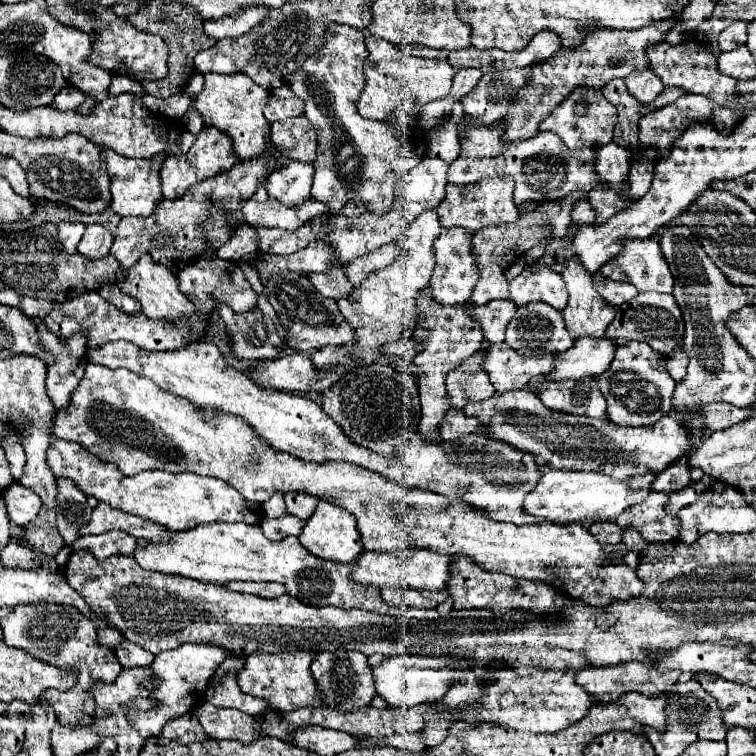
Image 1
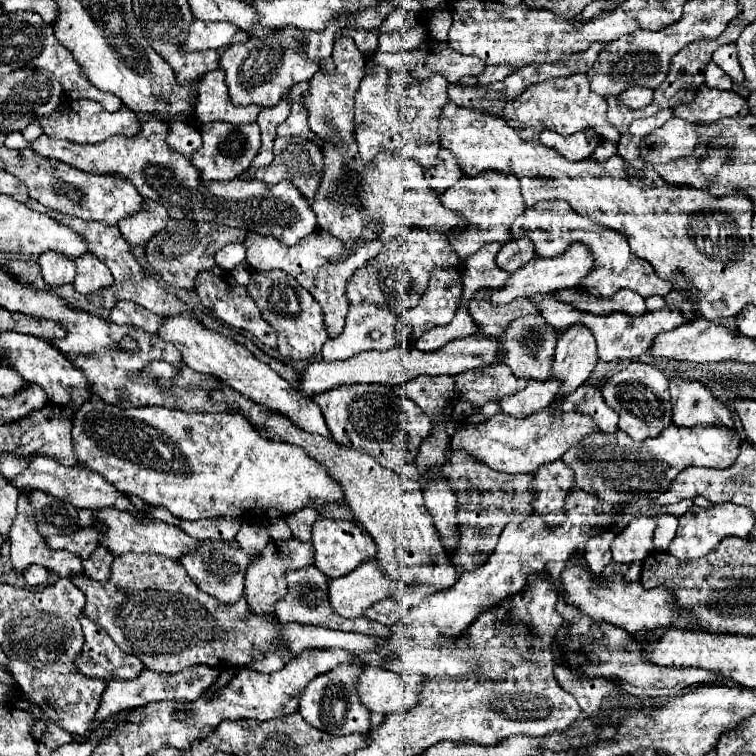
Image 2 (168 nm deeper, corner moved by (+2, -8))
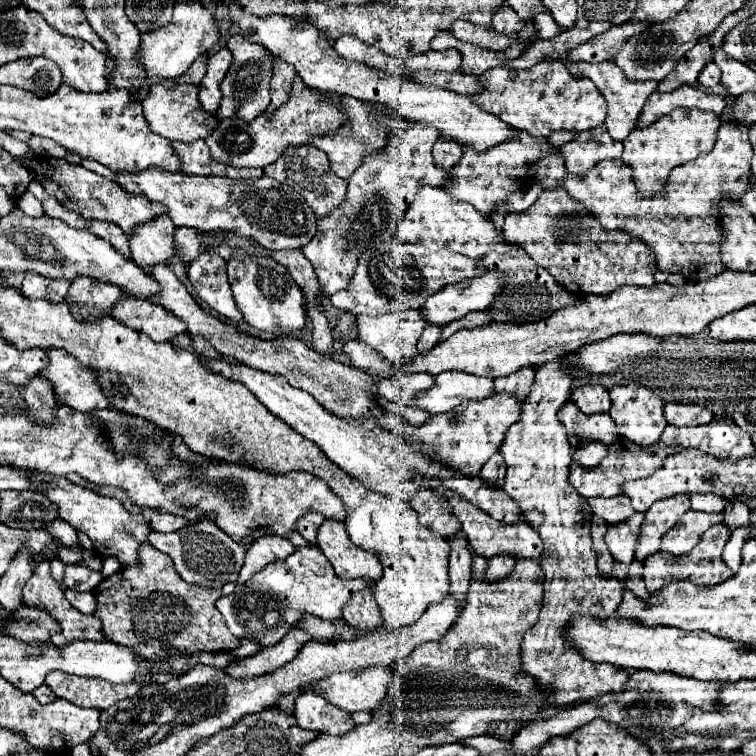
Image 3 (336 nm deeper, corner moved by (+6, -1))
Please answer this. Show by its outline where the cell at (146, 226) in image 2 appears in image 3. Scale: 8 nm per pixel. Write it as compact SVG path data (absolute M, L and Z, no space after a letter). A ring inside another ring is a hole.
M154 218L154 222L146 222L146 226L138 226L134 234L128 234L132 260L140 268L148 268L152 264L166 264L174 258L172 250L172 234L174 224L170 218Z

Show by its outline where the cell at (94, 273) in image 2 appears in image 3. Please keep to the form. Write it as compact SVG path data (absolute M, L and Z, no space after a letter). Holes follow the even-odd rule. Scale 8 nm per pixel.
M76 278L66 296L74 316L82 320L96 320L102 314L110 314L116 300L120 300L118 286L106 286L104 282L94 282L94 278Z

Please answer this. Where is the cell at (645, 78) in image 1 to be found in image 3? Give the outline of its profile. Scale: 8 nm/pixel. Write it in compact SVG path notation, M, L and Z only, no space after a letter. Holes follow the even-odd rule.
M610 60L598 62L598 64L590 64L586 61L576 62L576 64L566 62L566 66L574 76L590 78L600 93L604 94L604 98L608 102L608 116L606 116L604 126L608 128L608 132L614 140L624 140L630 134L630 130L634 130L634 124L642 112L646 98L658 88L658 82L628 82L622 70Z

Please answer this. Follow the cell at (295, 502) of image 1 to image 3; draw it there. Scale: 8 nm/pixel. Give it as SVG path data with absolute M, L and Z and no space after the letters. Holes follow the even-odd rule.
M310 512L310 514L304 514L302 518L298 518L298 532L310 542L310 544L316 544L316 530L318 526L324 522L324 516L318 514L318 512Z

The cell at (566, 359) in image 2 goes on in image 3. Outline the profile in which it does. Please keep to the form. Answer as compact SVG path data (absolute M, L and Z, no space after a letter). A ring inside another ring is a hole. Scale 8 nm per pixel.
M568 354L558 358L558 362L546 362L546 366L536 368L536 380L526 398L522 418L510 426L500 448L506 460L502 488L518 502L518 506L522 506L522 514L526 514L546 546L546 558L540 562L546 576L544 606L540 620L524 636L522 670L532 674L540 682L540 688L554 690L554 704L576 704L608 692L622 692L630 680L628 670L614 668L606 662L590 662L582 658L582 654L574 654L574 650L562 642L562 626L566 626L570 614L594 614L596 618L606 618L616 612L624 592L622 580L600 576L590 540L592 510L586 504L586 498L582 498L568 480L572 450L566 438L566 428L558 420L558 410L568 402L574 382L566 358Z

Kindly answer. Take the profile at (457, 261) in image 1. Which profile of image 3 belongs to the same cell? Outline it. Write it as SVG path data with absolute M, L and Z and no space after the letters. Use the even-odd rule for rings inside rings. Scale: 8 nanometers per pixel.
M422 310L390 312L374 318L362 316L358 338L392 364L404 366L412 356L418 354L416 342L426 326L428 322L422 318Z

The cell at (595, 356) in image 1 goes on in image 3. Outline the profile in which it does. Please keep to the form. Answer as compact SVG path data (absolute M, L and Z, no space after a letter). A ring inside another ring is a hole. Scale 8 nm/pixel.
M492 394L480 400L466 400L460 406L456 406L452 412L446 414L438 414L432 420L428 420L426 424L422 424L420 428L412 426L406 418L398 416L398 414L386 414L382 416L382 426L388 426L390 430L402 434L402 436L412 436L414 440L424 444L424 452L436 456L442 464L458 468L462 474L466 476L474 476L480 472L480 468L484 466L484 462L496 454L500 450L502 438L506 434L506 430L518 422L520 414L522 414L522 406L524 402L518 402L518 398L514 398L514 394Z

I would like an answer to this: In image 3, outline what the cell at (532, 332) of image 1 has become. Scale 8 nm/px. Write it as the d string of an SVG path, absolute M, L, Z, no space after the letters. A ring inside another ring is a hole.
M526 366L526 370L516 370L514 374L494 380L496 392L512 392L520 400L530 394L532 384L534 384L534 366Z

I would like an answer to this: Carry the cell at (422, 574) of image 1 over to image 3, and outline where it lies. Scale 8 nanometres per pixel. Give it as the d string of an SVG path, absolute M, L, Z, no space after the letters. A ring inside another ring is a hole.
M304 546L296 548L294 554L290 554L286 560L266 564L258 574L252 576L252 580L246 582L244 590L240 590L238 586L236 588L238 592L222 596L218 600L218 610L234 636L260 642L262 646L274 646L290 632L290 628L306 612L322 620L340 618L346 602L364 588L366 588L364 578L354 580L336 578L322 550L318 546Z

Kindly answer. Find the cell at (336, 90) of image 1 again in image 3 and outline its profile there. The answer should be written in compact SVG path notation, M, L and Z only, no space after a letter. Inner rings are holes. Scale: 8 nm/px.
M424 186L422 190L418 190L414 202L408 206L398 224L396 236L398 240L406 242L436 242L470 258L482 258L488 250L506 250L504 236L502 232L494 230L490 218L478 214L478 210L474 210L474 206L470 206L468 202L454 200L442 188L432 186Z

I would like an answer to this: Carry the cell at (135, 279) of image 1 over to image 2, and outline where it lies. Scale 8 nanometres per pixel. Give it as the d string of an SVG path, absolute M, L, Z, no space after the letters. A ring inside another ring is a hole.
M192 315L164 319L162 333L158 333L158 337L172 343L182 353L182 359L186 361L186 365L190 369L194 369L198 373L214 375L220 381L224 381L228 387L242 393L244 397L248 397L248 399L252 399L252 401L256 401L260 405L266 405L266 407L272 407L272 409L280 411L298 429L302 429L306 433L318 433L322 437L332 439L332 435L330 435L330 431L326 427L326 421L322 417L320 407L314 405L314 401L310 397L306 397L304 393L294 389L286 379L282 379L274 369L270 369L270 365L266 365L266 363L258 361L256 357L252 357L242 345L230 341L228 337L222 337L220 333L202 329L202 325L198 325L198 321L194 321Z

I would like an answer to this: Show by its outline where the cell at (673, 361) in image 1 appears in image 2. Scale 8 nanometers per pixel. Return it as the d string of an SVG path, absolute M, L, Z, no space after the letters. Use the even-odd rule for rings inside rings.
M675 372L671 373L671 381L669 381L673 423L676 425L682 423L684 427L694 427L700 423L718 423L728 429L734 427L732 413L720 401L716 401L712 395L708 397L709 389L702 387L698 381L684 380ZM676 411L680 411L678 413L680 421L676 417Z

